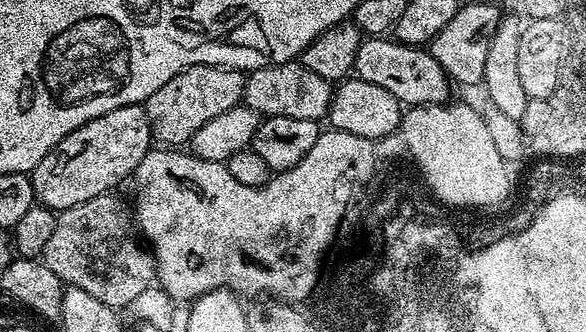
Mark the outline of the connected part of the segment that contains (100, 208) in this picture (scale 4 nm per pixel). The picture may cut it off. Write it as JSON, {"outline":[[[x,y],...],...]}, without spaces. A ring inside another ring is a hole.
{"outline":[[[115,193],[89,197],[89,201],[81,201],[81,205],[73,205],[58,212],[55,216],[53,234],[49,236],[41,258],[44,265],[51,272],[57,273],[59,280],[67,287],[85,289],[85,293],[97,297],[97,301],[116,309],[130,308],[131,302],[140,293],[145,293],[145,289],[153,286],[157,279],[153,256],[137,238],[132,208],[128,204],[126,207]]]}

